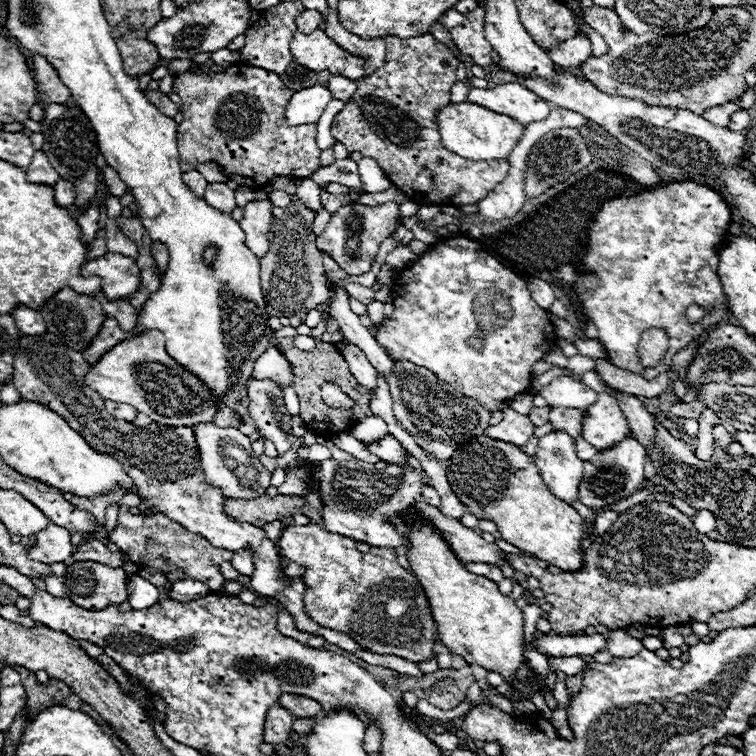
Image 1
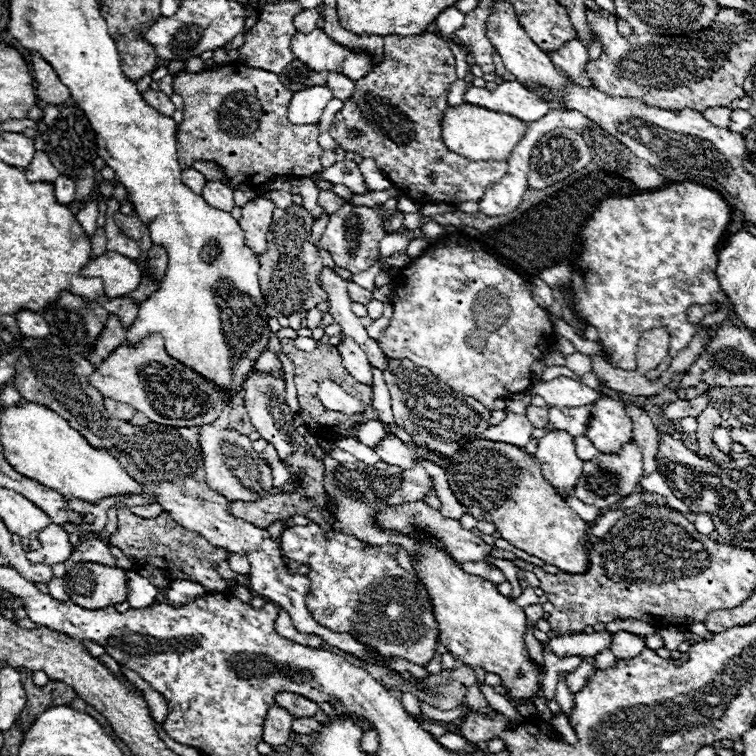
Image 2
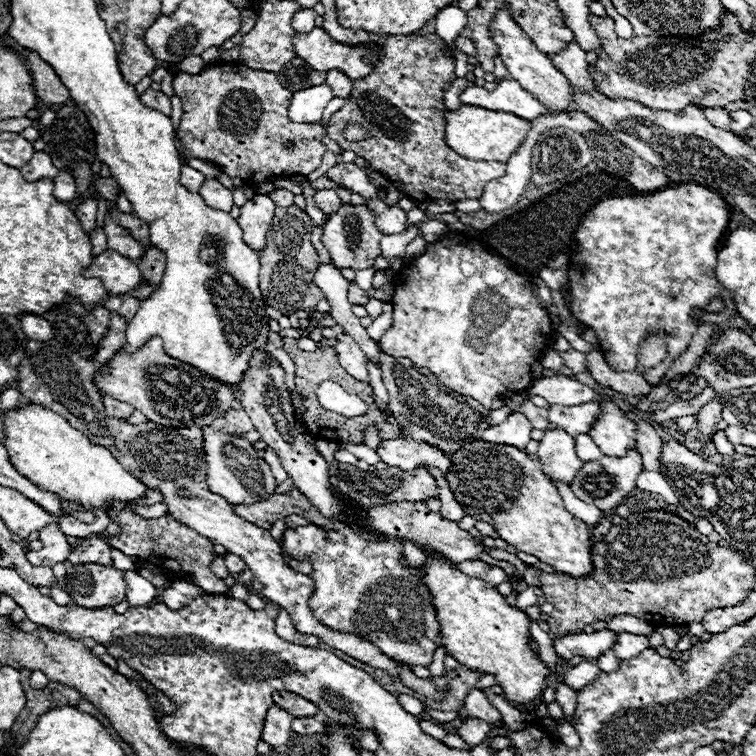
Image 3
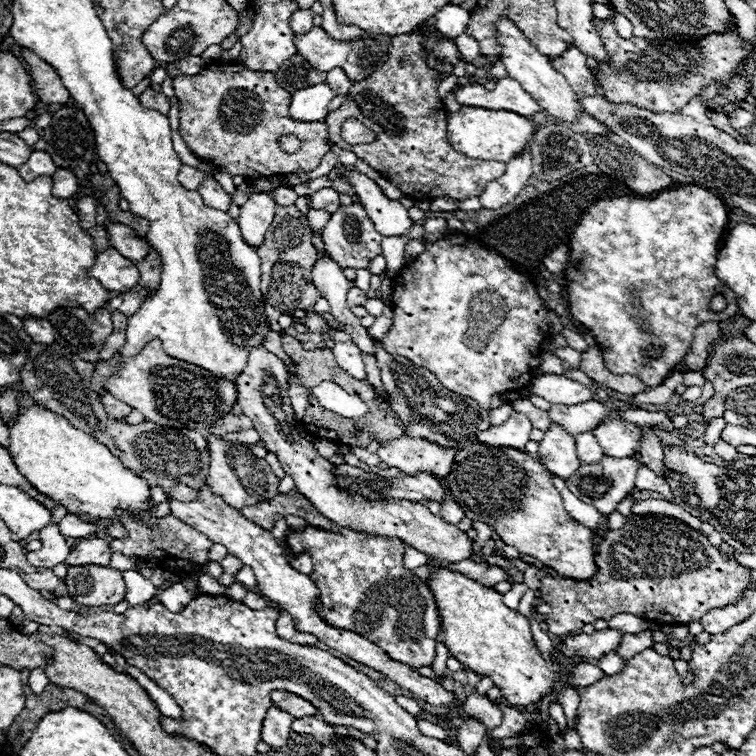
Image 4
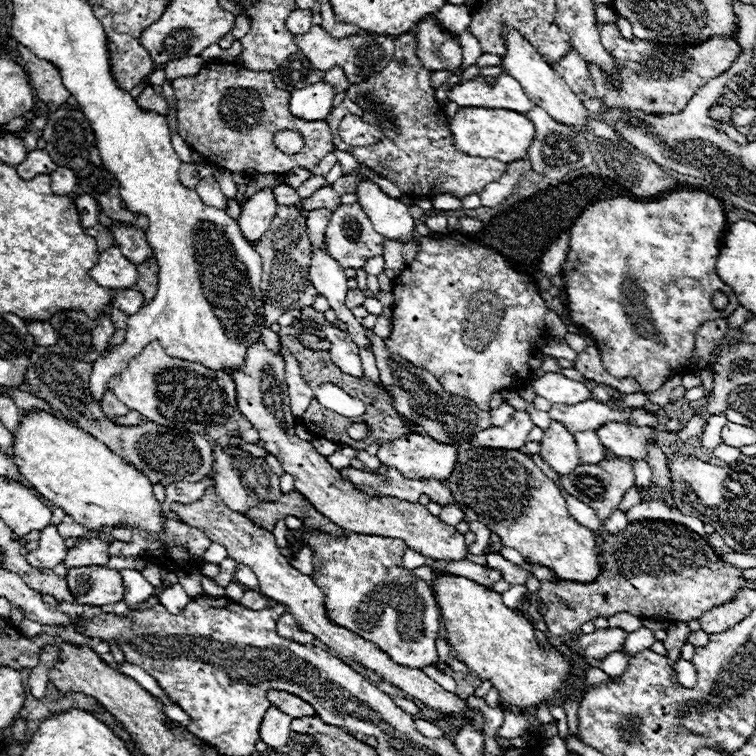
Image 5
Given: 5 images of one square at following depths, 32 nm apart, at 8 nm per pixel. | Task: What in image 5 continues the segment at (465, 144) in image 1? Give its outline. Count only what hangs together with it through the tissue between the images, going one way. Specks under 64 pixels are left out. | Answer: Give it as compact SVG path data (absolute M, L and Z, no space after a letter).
M460 108L460 112L448 122L454 146L470 156L478 158L496 158L500 162L512 162L524 158L532 140L534 124L528 116L514 110L490 110L490 108Z

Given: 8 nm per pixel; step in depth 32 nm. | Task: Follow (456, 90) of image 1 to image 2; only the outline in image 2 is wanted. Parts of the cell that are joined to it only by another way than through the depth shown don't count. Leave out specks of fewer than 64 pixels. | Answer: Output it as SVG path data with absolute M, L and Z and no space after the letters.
M456 80L450 90L448 90L448 106L456 106L464 102L464 94L466 94L466 86L464 80Z

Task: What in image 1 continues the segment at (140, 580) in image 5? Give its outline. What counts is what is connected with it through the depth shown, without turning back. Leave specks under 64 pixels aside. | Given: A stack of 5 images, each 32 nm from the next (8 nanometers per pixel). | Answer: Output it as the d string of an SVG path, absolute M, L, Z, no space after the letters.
M142 576L128 578L128 602L134 610L146 610L160 602L160 590Z

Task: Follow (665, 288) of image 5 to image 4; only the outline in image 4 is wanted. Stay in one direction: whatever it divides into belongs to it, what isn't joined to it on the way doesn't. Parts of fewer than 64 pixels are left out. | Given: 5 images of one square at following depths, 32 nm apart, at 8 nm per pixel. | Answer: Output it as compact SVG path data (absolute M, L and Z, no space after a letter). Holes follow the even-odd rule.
M680 184L676 188L668 188L664 192L658 192L656 196L622 196L622 198L610 198L610 200L602 200L602 202L596 202L592 206L588 207L584 212L584 218L580 218L578 226L574 228L574 234L572 234L572 240L570 240L570 262L566 264L566 270L564 274L568 276L568 296L570 296L570 302L568 302L568 308L570 308L570 314L574 320L578 320L580 324L584 324L594 336L596 336L596 342L602 346L602 358L604 358L604 364L608 366L610 372L614 374L636 374L642 378L642 382L648 386L648 388L656 388L664 382L664 378L668 376L668 372L674 368L674 364L690 350L690 344L692 344L692 338L694 338L694 330L702 324L702 322L724 322L728 318L732 318L738 310L738 304L736 304L736 298L734 298L734 292L730 288L726 288L714 274L714 266L716 266L716 256L718 256L718 240L722 238L722 232L728 224L728 212L726 212L726 204L714 196L712 192L708 192L706 188L702 186L696 186L696 184ZM716 294L722 294L726 298L726 310L722 312L712 312L708 310L708 304L710 300L716 296ZM646 344L662 344L664 348L664 356L658 360L658 362L652 362L652 364L642 364L642 348Z

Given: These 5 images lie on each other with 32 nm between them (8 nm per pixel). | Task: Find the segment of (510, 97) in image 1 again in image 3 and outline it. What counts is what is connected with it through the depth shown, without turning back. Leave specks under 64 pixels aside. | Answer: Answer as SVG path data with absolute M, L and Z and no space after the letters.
M502 80L494 90L486 90L480 86L468 86L462 96L462 104L482 106L496 112L510 112L518 118L526 118L528 122L544 116L548 110L540 104L534 94L524 90L516 80Z

